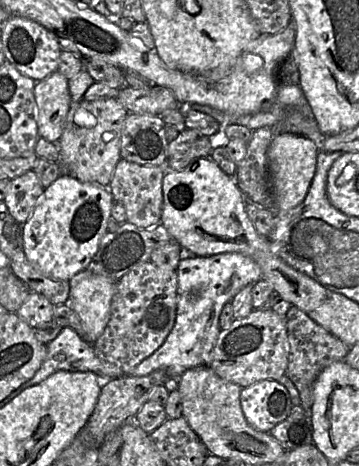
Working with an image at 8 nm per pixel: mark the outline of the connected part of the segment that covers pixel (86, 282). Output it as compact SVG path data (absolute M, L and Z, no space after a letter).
M87 269L70 280L68 303L79 316L89 344L98 340L109 322L117 281Z

